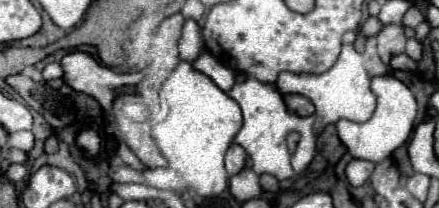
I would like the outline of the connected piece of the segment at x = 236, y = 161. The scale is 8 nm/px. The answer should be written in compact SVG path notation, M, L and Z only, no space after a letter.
M231 145L227 149L227 155L225 155L225 169L229 175L237 175L247 163L247 155L245 155L245 149L239 147L239 145Z

